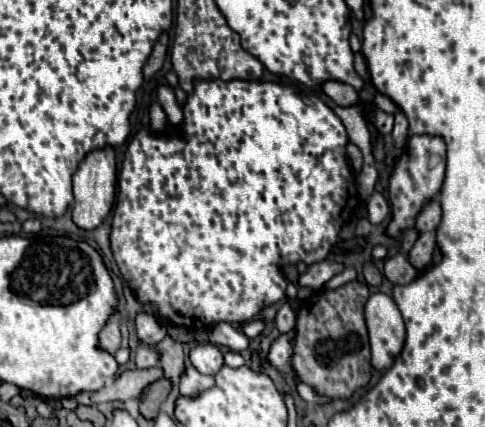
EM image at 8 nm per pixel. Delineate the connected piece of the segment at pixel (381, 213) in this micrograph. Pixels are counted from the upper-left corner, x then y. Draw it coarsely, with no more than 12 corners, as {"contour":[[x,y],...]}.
{"contour":[[373,193],[367,201],[371,223],[389,217],[387,199]]}

